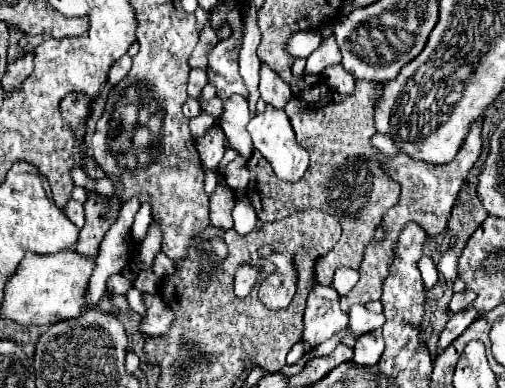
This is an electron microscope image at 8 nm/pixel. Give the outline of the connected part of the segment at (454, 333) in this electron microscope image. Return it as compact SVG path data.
M472 306L466 308L466 310L460 310L456 314L452 314L452 318L448 320L444 332L440 334L440 346L448 348L476 318L478 318L478 312Z

